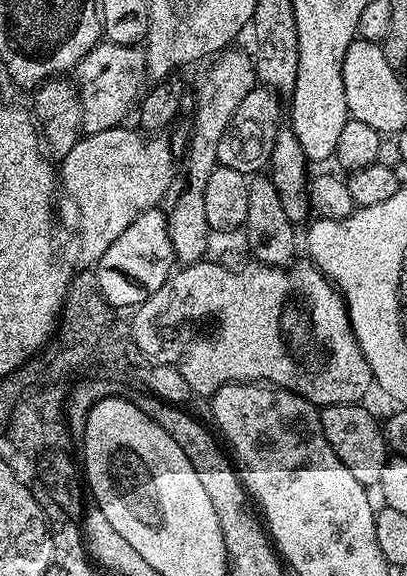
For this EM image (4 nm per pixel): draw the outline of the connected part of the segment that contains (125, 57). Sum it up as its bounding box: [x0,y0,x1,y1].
[74,39,146,134]

